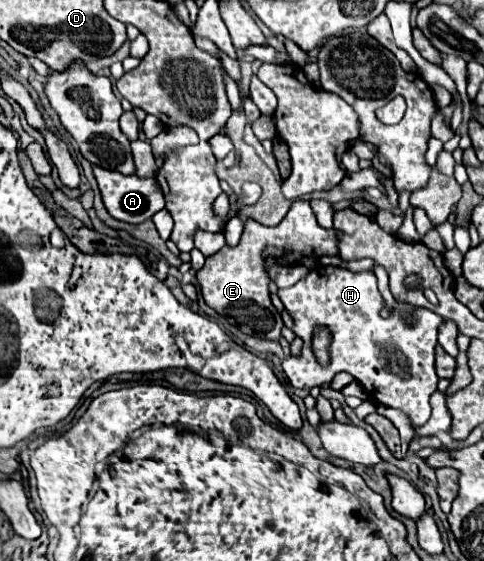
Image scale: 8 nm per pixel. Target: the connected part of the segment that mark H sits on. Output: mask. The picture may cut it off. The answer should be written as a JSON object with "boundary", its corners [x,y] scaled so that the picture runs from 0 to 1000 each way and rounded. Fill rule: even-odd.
{"boundary":[[[705,474],[647,478],[630,499],[576,517],[576,531],[610,570],[605,592],[630,610],[622,638],[585,642],[585,663],[601,688],[643,695],[651,688],[680,684],[696,663],[721,663],[767,709],[841,738],[853,763],[866,763],[886,749],[886,706],[903,695],[907,681],[895,631],[907,581],[919,574],[911,563],[890,553],[862,549],[857,567],[870,574],[857,581],[841,581],[820,556],[791,563],[787,556],[795,556],[795,538],[779,517],[775,488],[725,485]],[[655,578],[680,581],[688,592],[680,620],[684,649],[676,656],[667,656],[643,627],[643,595]]]}

